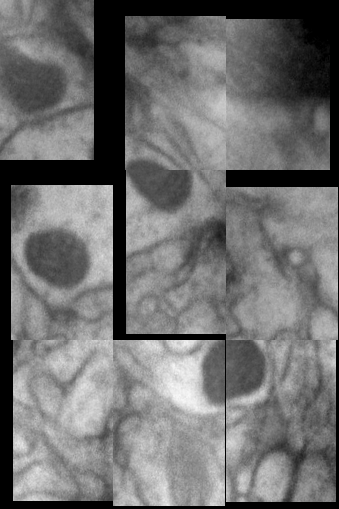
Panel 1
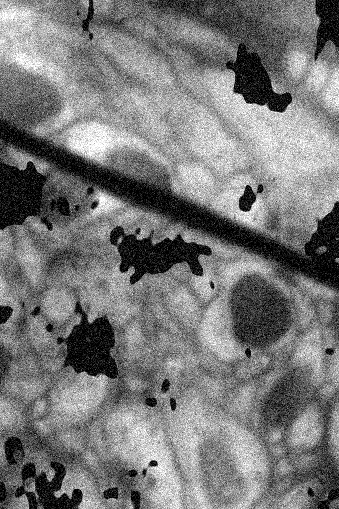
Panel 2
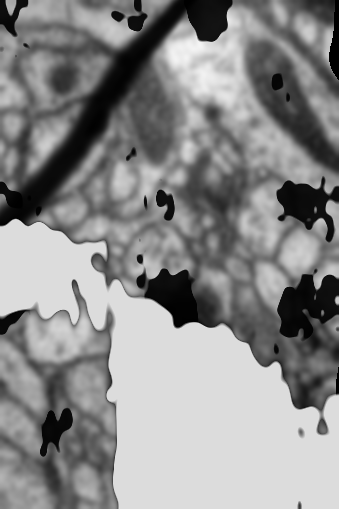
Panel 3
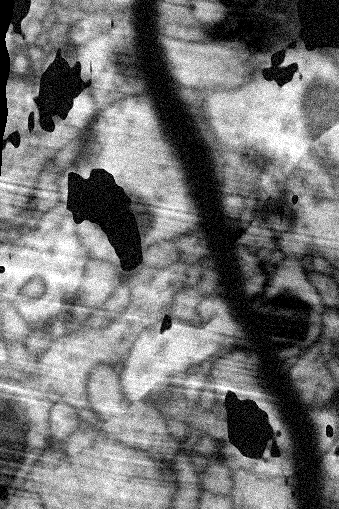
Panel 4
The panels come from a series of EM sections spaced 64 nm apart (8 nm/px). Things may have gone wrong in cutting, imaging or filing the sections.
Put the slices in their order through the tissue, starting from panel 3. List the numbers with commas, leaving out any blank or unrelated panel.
3, 4, 1, 2

